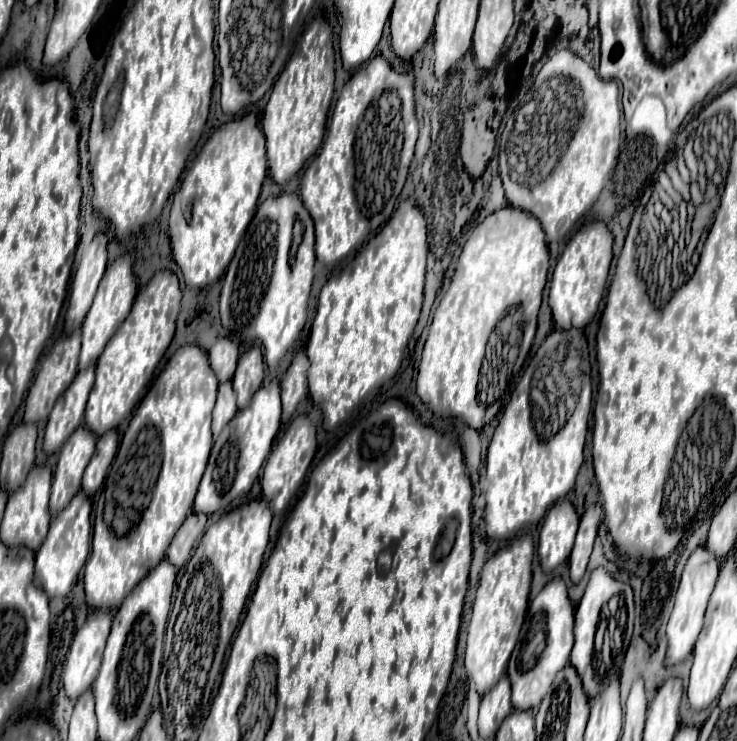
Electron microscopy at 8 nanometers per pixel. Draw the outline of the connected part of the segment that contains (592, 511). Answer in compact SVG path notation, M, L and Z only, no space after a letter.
M592 505L592 507L586 509L586 513L580 519L580 529L578 529L576 543L574 543L570 561L568 561L570 579L576 585L582 581L582 577L586 573L586 565L588 565L588 559L590 559L590 553L592 553L592 547L594 547L594 539L596 539L596 533L598 533L600 515L602 515L602 509L598 505Z

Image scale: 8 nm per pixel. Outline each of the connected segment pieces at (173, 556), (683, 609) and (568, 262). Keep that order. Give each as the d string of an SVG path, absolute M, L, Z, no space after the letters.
M194 513L178 529L178 533L176 533L176 537L174 537L174 541L172 541L170 549L168 549L168 555L166 555L168 561L174 563L176 569L182 569L188 563L198 539L202 537L202 533L206 529L206 521L208 521L206 515Z
M698 547L690 555L690 559L684 567L684 573L682 573L678 593L676 593L676 605L674 605L674 611L668 621L668 629L666 629L666 635L668 635L666 667L682 663L694 651L694 643L704 627L704 615L706 615L706 607L708 607L710 595L712 595L716 579L718 579L718 571L720 571L720 561L714 555L710 555L704 547Z
M602 221L584 225L566 245L562 257L558 259L552 285L550 285L550 311L556 327L584 329L596 315L598 305L606 291L608 271L612 263L612 233Z

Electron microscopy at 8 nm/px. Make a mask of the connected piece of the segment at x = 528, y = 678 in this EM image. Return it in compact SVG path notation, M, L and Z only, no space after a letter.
M556 577L552 579L532 601L528 609L528 617L538 617L544 623L544 635L546 635L546 645L538 657L538 663L532 669L522 669L522 663L510 663L508 665L508 677L512 681L512 705L514 709L536 709L544 695L554 687L556 675L570 663L570 651L574 645L574 607L568 599L566 593L566 583Z

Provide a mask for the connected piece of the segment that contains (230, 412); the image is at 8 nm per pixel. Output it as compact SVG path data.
M222 383L218 389L218 401L214 407L214 421L212 421L212 431L214 437L218 437L222 433L222 429L230 423L230 419L236 415L238 407L236 407L236 395L230 383Z

